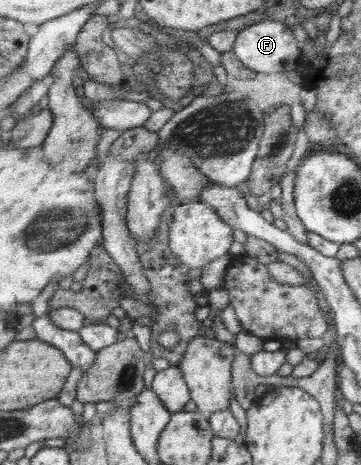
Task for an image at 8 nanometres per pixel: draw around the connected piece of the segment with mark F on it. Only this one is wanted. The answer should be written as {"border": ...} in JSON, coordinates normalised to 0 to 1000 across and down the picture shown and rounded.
{"border":[[[756,41],[729,43],[659,69],[645,110],[690,148],[712,157],[812,153],[831,127],[831,101],[806,54]]]}

